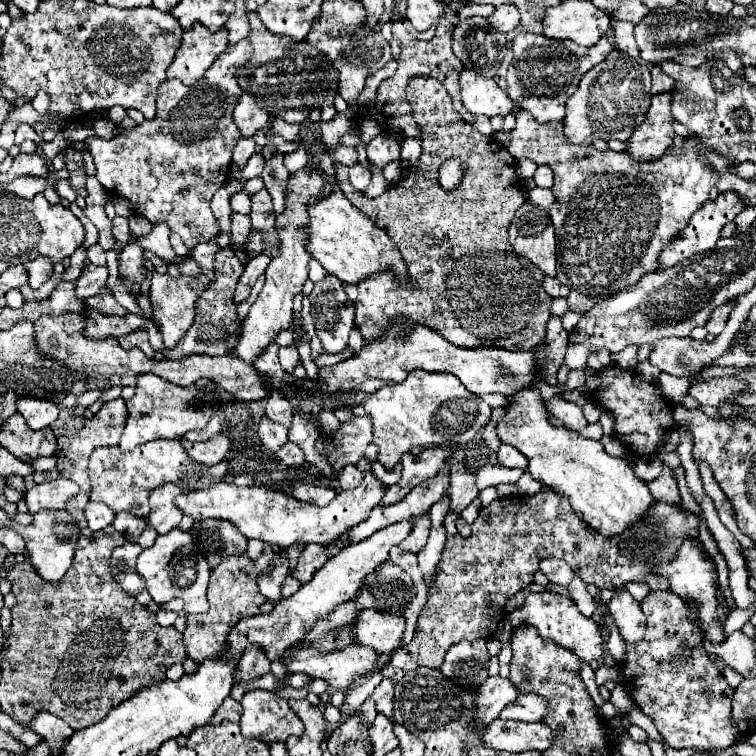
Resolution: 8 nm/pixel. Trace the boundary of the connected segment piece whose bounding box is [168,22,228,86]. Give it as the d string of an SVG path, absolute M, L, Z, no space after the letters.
M195 22L192 30L182 36L182 46L176 52L168 78L178 78L182 84L192 86L210 68L210 64L228 48L228 30L208 32L201 23Z

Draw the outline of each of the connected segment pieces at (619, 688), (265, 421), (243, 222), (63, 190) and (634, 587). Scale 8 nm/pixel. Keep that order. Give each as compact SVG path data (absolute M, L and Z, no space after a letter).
M618 683L616 687L611 691L612 695L612 703L619 711L623 714L628 711L632 705L635 703L630 699L628 695L628 689L624 688L623 684Z
M262 416L258 424L258 436L264 448L268 448L270 452L276 452L288 440L288 428L278 422L272 422L268 416Z
M232 212L232 246L246 246L246 238L250 234L250 216Z
M60 179L56 185L56 189L61 198L67 199L71 203L75 201L77 195L70 186L68 179Z
M626 584L624 590L628 590L638 602L642 602L648 596L648 592L650 592L650 588L646 584Z

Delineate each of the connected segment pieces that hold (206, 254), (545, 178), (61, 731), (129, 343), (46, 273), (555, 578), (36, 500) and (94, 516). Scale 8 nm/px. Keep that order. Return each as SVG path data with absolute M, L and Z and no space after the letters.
M210 240L210 242L198 244L196 248L192 248L192 250L190 250L190 256L192 256L192 260L194 260L200 268L212 268L216 250L218 250L216 240Z
M538 166L536 174L534 174L536 186L540 186L540 188L552 188L552 178L554 178L554 174L552 174L552 170L548 166Z
M46 710L36 712L36 716L30 722L30 728L48 742L52 754L60 754L62 744L74 734L74 730L64 720L56 718L54 714L50 714Z
M138 330L138 332L132 332L132 334L126 334L120 338L120 346L124 350L130 350L130 348L140 348L142 352L146 352L148 358L154 358L154 348L148 344L148 334L144 330Z
M40 256L32 262L24 262L24 266L28 268L32 288L40 288L52 276L52 268L54 268L50 260L44 260L44 256Z
M546 558L540 562L540 570L548 576L550 582L558 584L558 586L568 586L572 582L574 572L568 568L568 564L564 560L556 560L556 558Z
M58 478L52 482L36 484L32 490L26 492L24 500L30 514L40 510L62 510L66 508L66 500L78 494L78 484L66 478Z
M88 502L86 508L84 508L84 514L86 514L88 528L94 530L94 532L110 526L112 520L114 520L114 516L116 516L116 514L114 514L106 504L102 504L102 502Z

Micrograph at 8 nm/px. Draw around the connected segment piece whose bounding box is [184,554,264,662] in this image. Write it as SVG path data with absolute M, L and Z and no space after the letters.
M246 554L230 556L220 562L220 566L210 574L208 582L208 602L210 610L206 614L188 616L188 628L184 632L186 656L194 662L202 662L206 658L216 658L226 648L228 632L246 616L260 614L260 606L264 604L264 596L256 586L258 578L258 562L252 562Z

